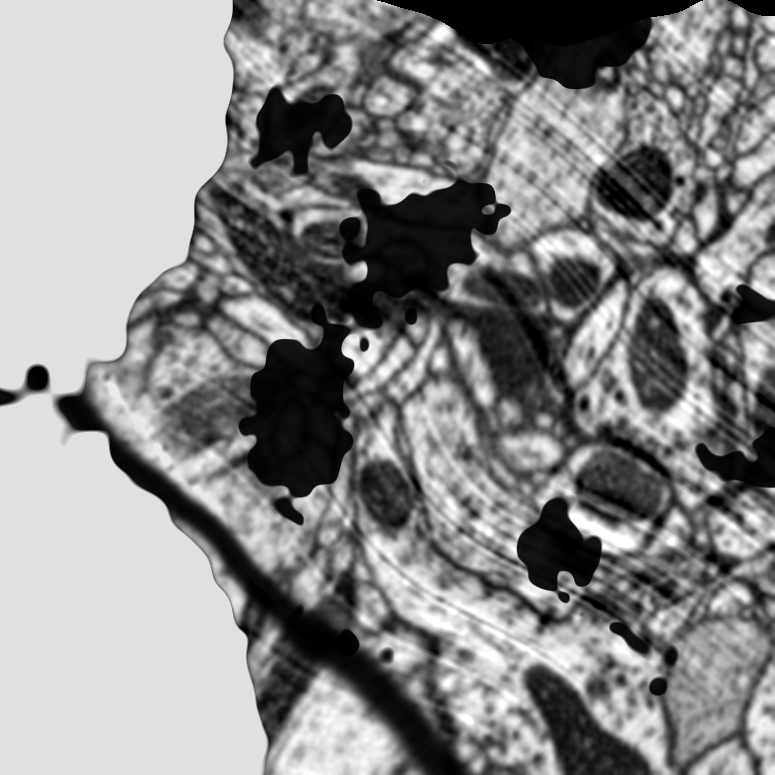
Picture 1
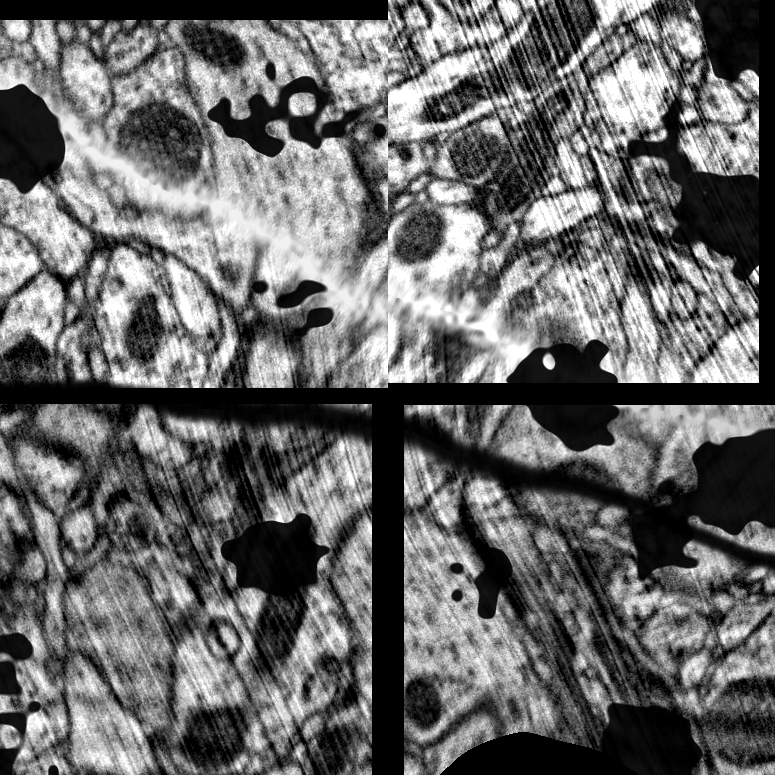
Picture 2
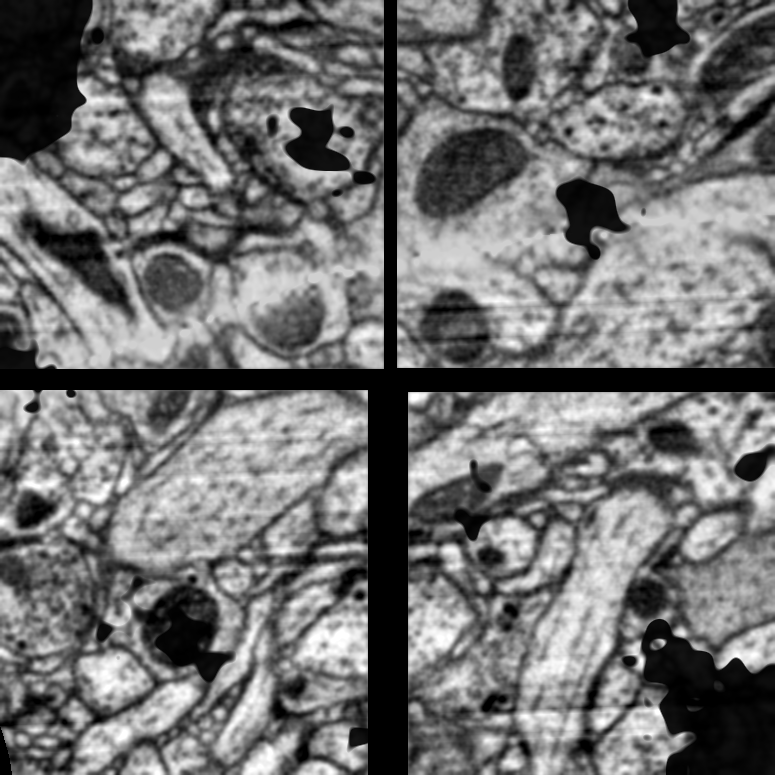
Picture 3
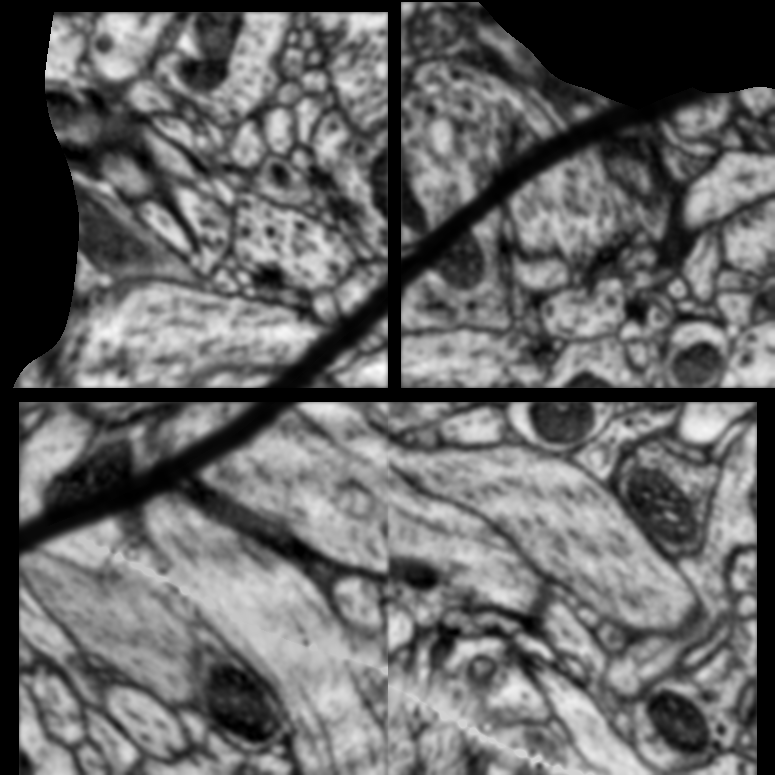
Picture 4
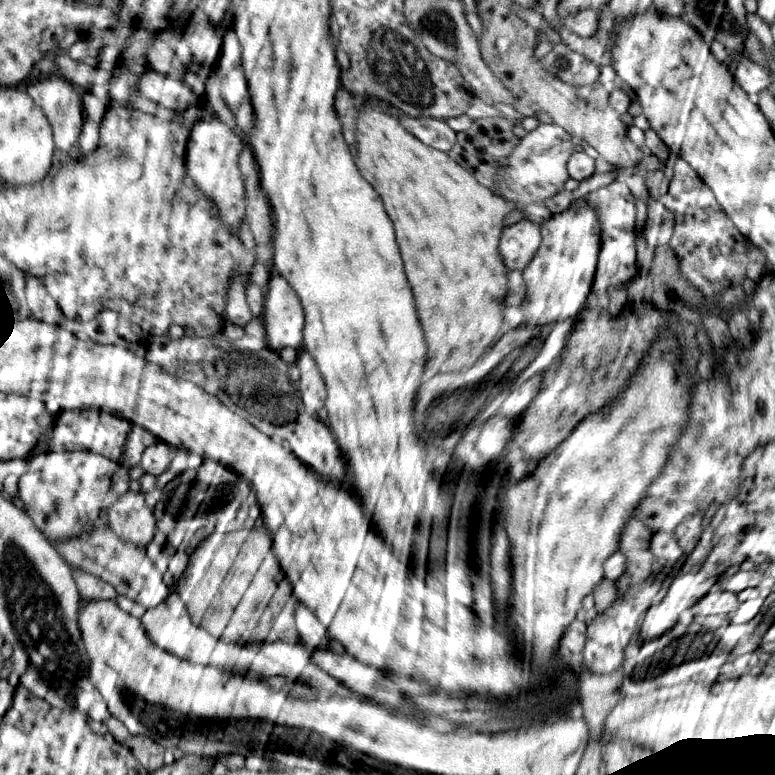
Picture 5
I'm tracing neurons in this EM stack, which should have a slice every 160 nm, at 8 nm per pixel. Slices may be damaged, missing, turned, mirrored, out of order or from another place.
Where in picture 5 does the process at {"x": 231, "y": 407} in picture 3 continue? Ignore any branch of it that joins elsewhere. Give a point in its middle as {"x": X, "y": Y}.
{"x": 449, "y": 216}

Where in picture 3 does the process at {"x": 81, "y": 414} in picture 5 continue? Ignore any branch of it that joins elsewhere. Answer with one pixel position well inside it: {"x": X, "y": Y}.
{"x": 616, "y": 690}

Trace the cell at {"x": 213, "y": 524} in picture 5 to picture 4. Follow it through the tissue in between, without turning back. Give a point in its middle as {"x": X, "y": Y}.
{"x": 241, "y": 709}

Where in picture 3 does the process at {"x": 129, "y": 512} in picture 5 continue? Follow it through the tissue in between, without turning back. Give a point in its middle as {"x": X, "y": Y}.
{"x": 751, "y": 651}

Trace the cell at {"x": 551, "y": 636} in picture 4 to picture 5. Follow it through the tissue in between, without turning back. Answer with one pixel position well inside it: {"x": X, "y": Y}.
{"x": 237, "y": 94}

